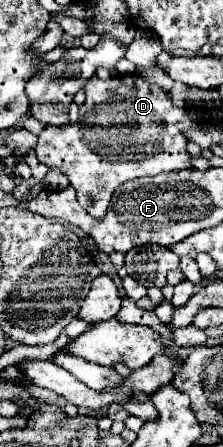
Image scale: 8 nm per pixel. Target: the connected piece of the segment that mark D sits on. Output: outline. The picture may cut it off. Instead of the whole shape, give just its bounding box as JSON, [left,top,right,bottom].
[35,75,199,219]

